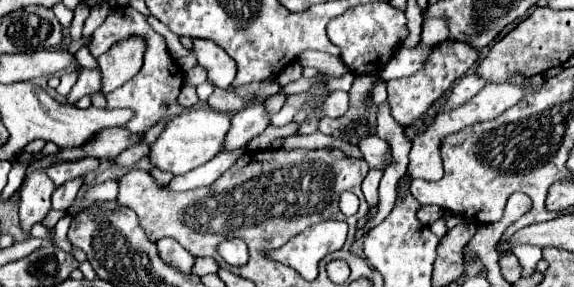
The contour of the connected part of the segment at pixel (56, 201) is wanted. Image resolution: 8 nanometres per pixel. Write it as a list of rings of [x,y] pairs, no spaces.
[[[76,177],[72,181],[66,181],[62,187],[56,187],[52,193],[52,209],[68,209],[76,199],[76,193],[82,187],[82,183],[84,177]]]

